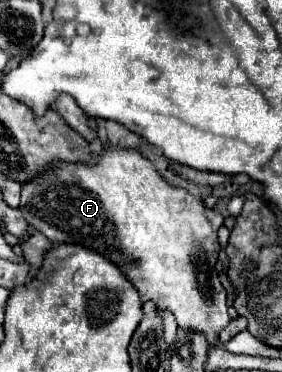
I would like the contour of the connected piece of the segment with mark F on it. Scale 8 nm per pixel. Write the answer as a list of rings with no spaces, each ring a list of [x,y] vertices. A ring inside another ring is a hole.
[[[114,144],[102,148],[104,150],[96,156],[94,164],[56,162],[38,178],[24,182],[20,210],[26,222],[42,232],[52,244],[72,242],[104,254],[120,266],[120,270],[136,286],[142,300],[154,300],[158,310],[170,310],[180,328],[204,330],[208,344],[214,346],[220,330],[230,322],[226,290],[216,272],[216,250],[220,250],[216,232],[224,218],[188,190],[170,186],[158,174],[154,164],[136,148],[120,148]]]

